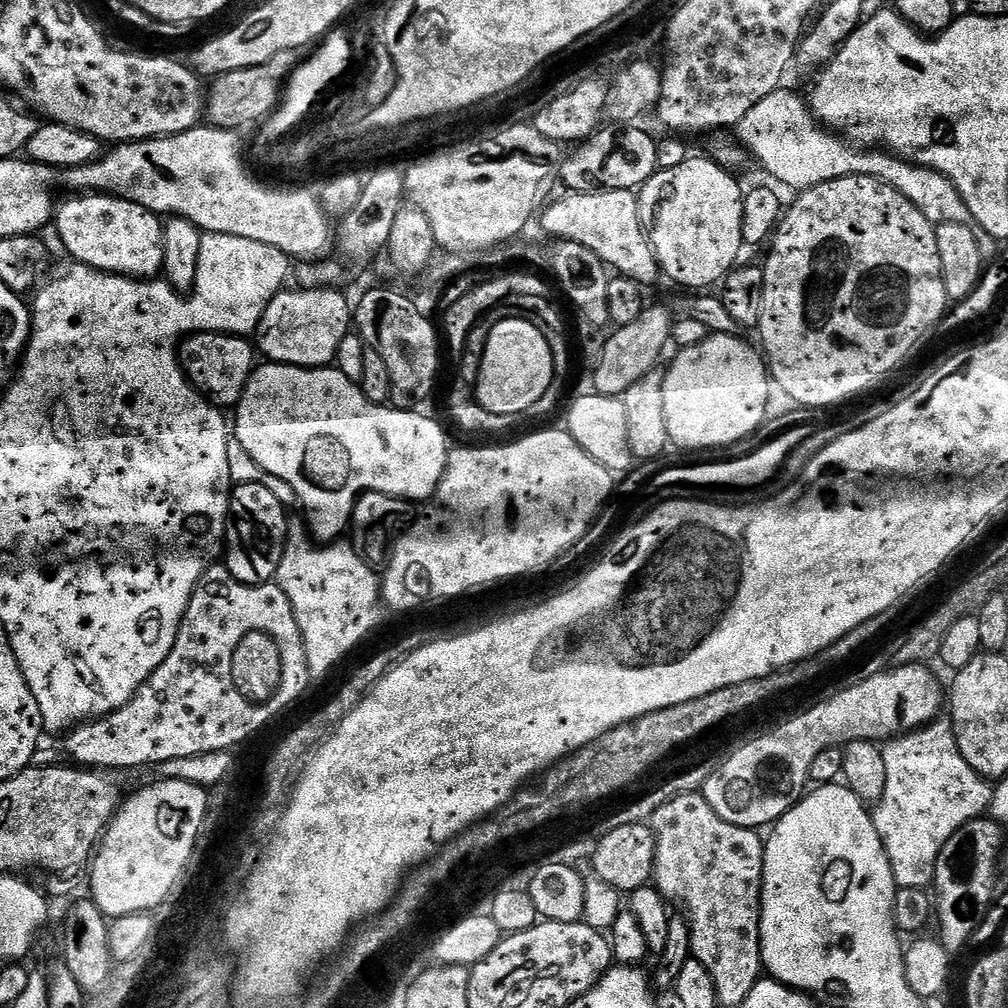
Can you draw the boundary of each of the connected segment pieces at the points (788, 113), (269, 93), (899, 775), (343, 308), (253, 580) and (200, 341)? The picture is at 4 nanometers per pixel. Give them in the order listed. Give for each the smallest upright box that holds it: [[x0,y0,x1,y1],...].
[[734,90,969,226],[206,50,301,130],[872,716,993,889],[258,287,354,368],[226,484,290,584],[178,332,258,410]]

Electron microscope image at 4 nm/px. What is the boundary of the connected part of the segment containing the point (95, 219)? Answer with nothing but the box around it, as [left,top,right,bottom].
[54,194,164,278]

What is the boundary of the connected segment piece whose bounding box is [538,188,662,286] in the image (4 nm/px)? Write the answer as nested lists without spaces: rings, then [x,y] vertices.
[[[608,188],[594,191],[596,192],[585,190],[564,194],[568,196],[554,201],[548,209],[545,207],[538,216],[541,230],[548,236],[557,235],[556,237],[578,242],[594,250],[594,254],[598,254],[598,258],[604,261],[609,269],[627,276],[629,280],[634,280],[641,286],[661,279],[660,263],[656,261],[656,255],[648,241],[646,225],[640,219],[640,201],[637,193],[626,189]]]

